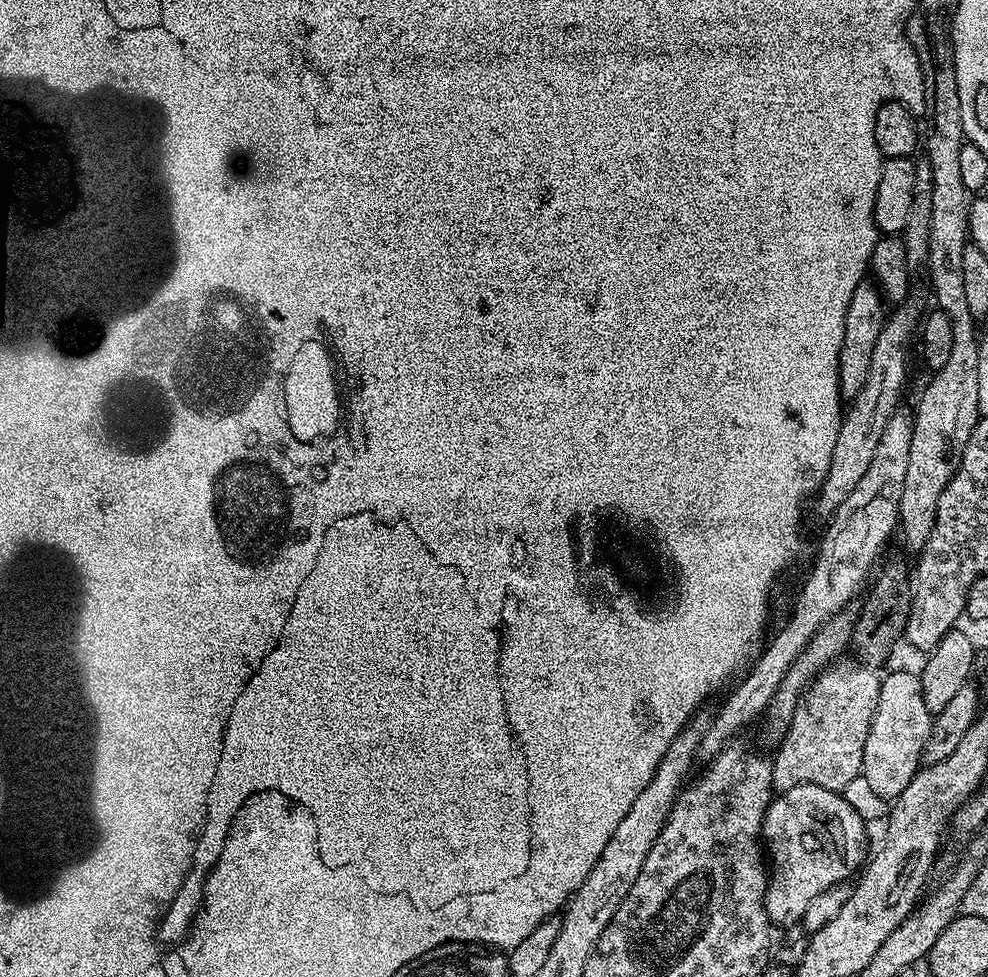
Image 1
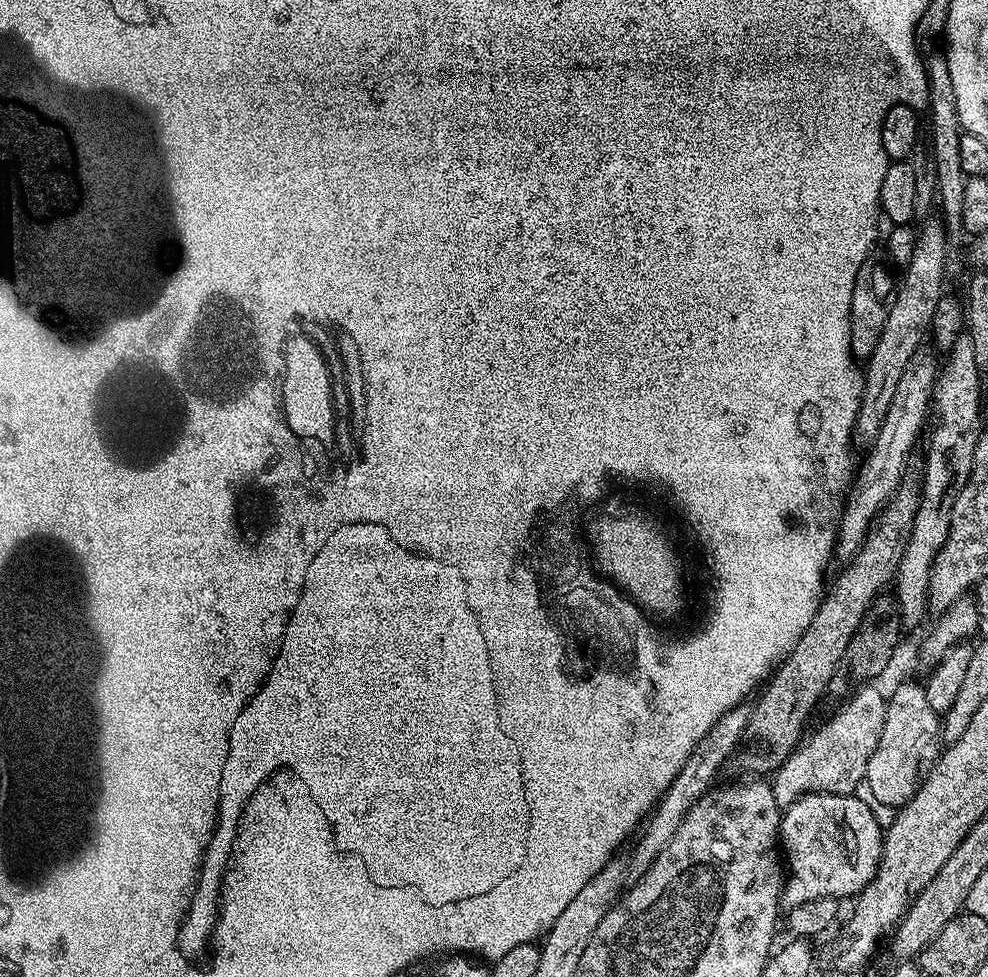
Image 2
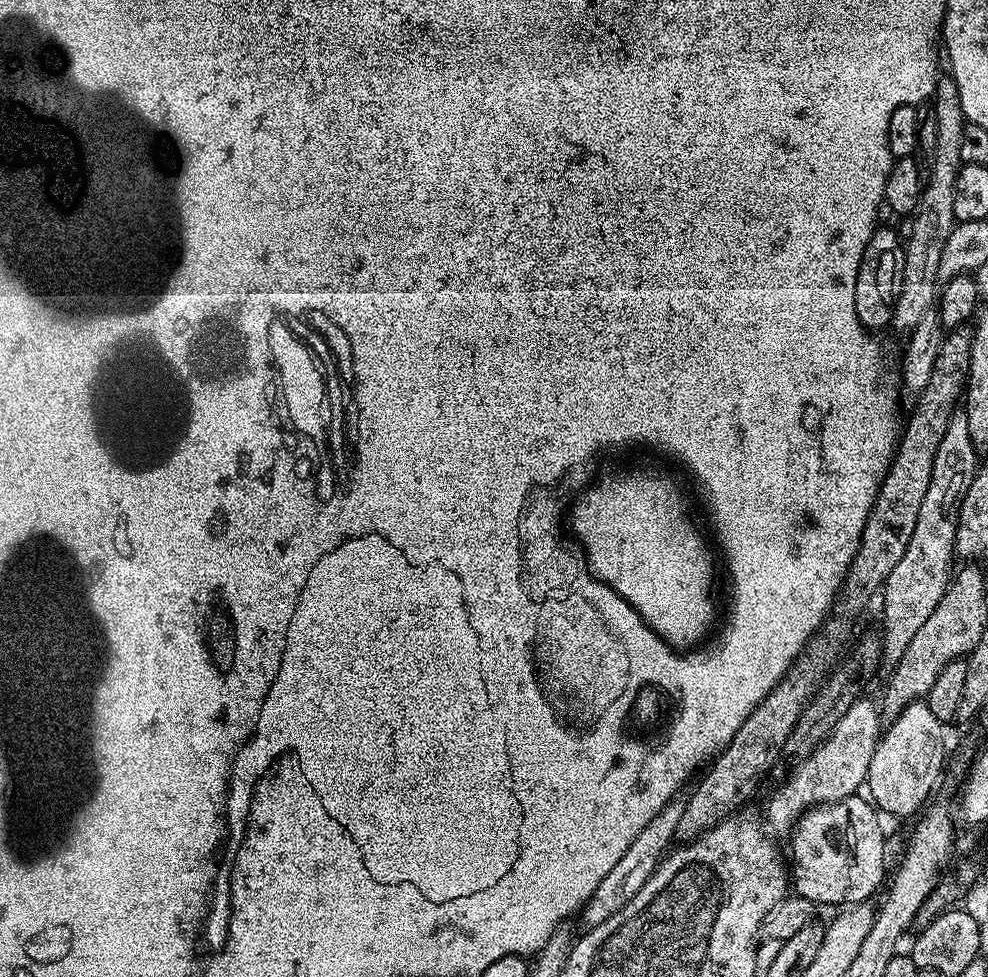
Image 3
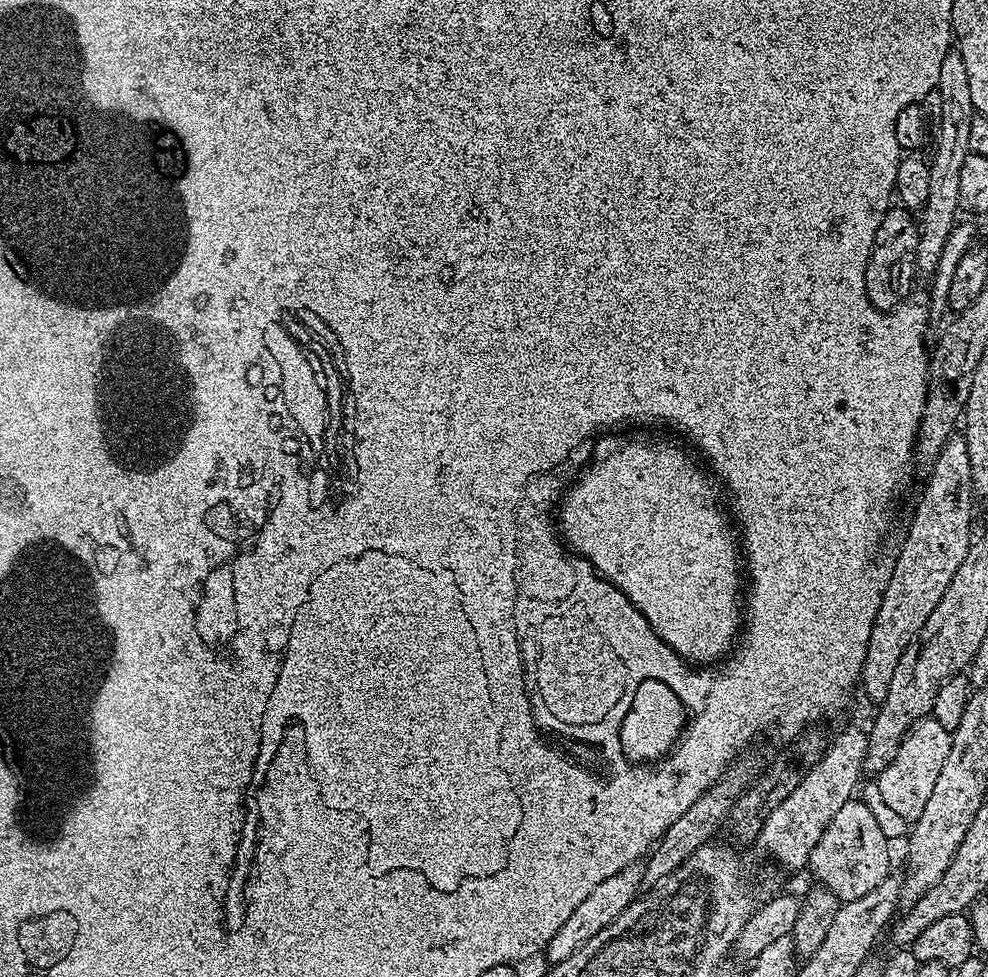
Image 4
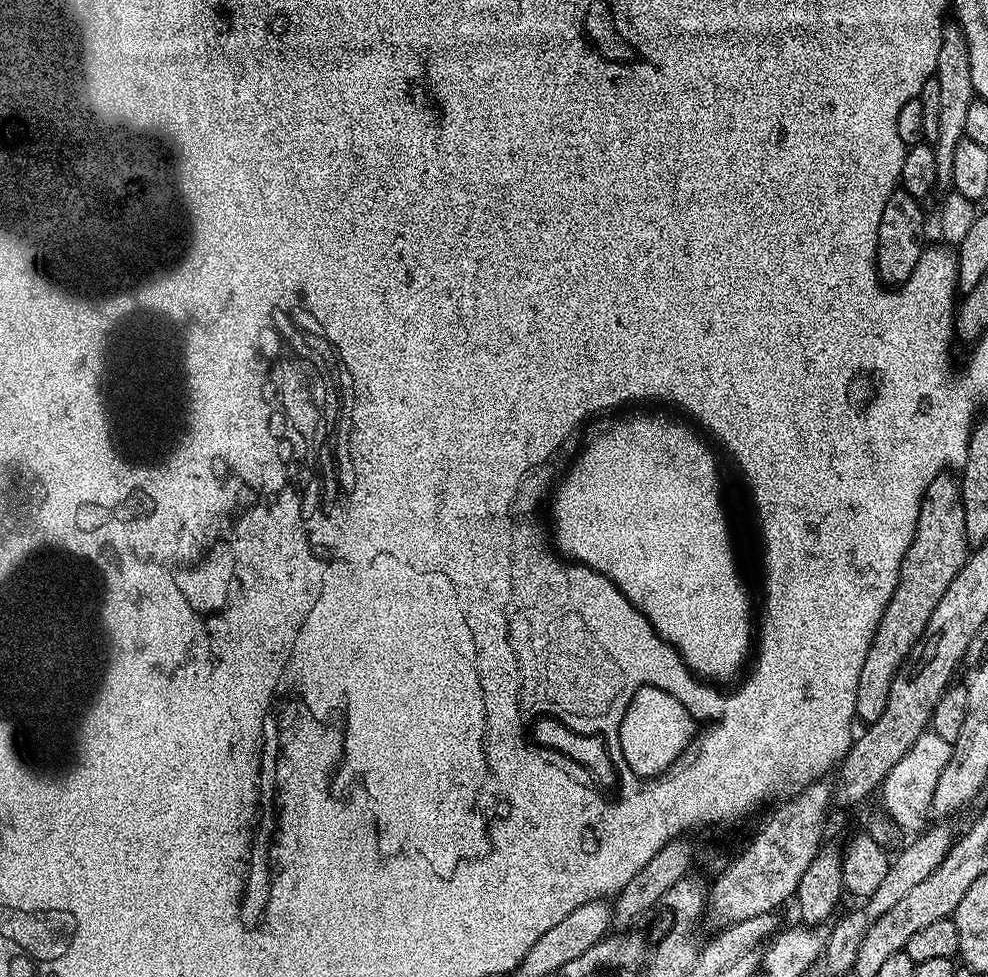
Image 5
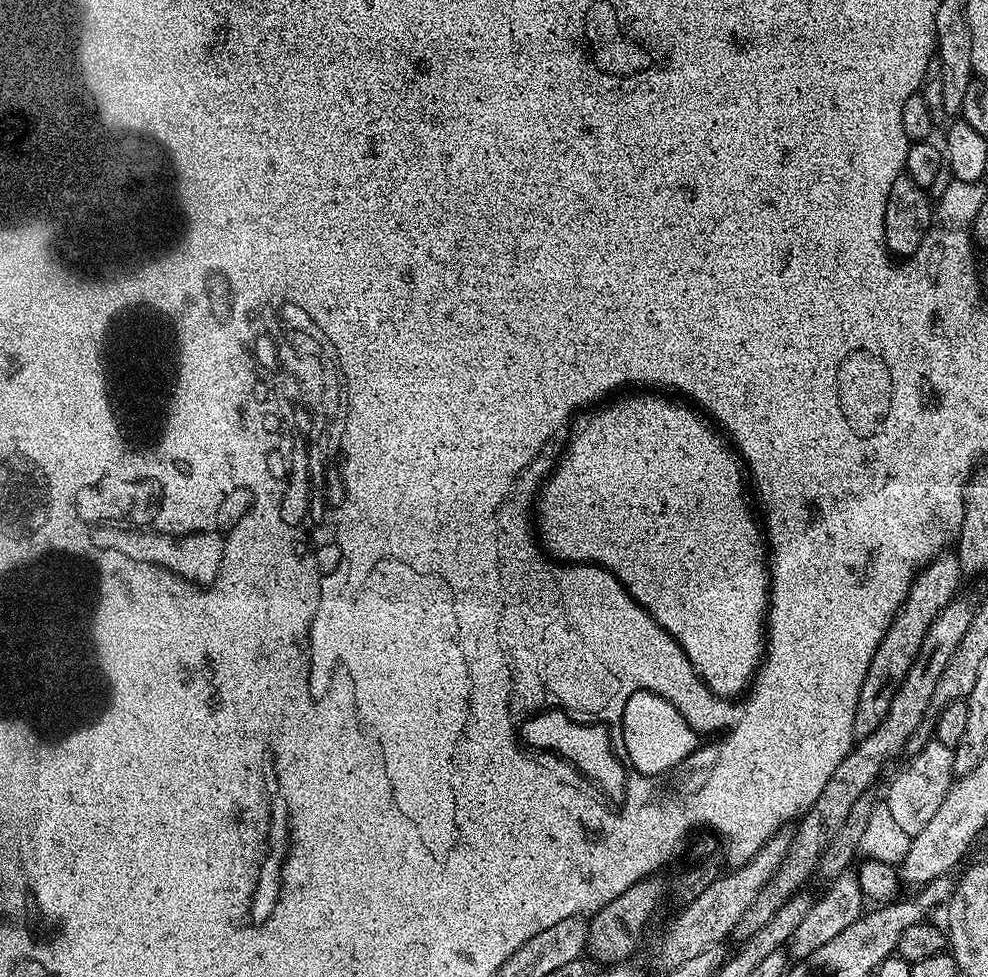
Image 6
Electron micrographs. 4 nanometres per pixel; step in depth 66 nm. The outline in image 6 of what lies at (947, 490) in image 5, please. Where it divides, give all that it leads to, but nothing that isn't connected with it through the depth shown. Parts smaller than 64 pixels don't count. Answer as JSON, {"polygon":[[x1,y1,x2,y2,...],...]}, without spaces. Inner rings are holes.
{"polygon":[[952,554,937,556,916,573,902,606,896,611,882,642,878,642,878,650,874,650,874,658,870,658,870,670,866,670,862,690,858,694,858,710,854,714,857,737,866,737,882,726,882,718,886,718,886,710,890,710,890,702,894,702,894,694,898,694,898,686,902,686,912,660,922,646,922,638,926,638,926,630,930,630,934,618,942,614,944,607,957,599,960,579,960,561]]}

